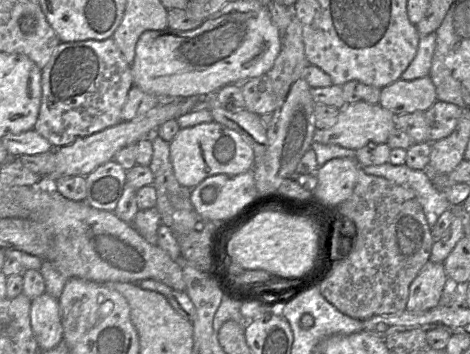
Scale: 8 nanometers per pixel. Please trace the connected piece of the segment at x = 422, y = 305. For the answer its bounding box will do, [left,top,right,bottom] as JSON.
[406,260,448,311]

